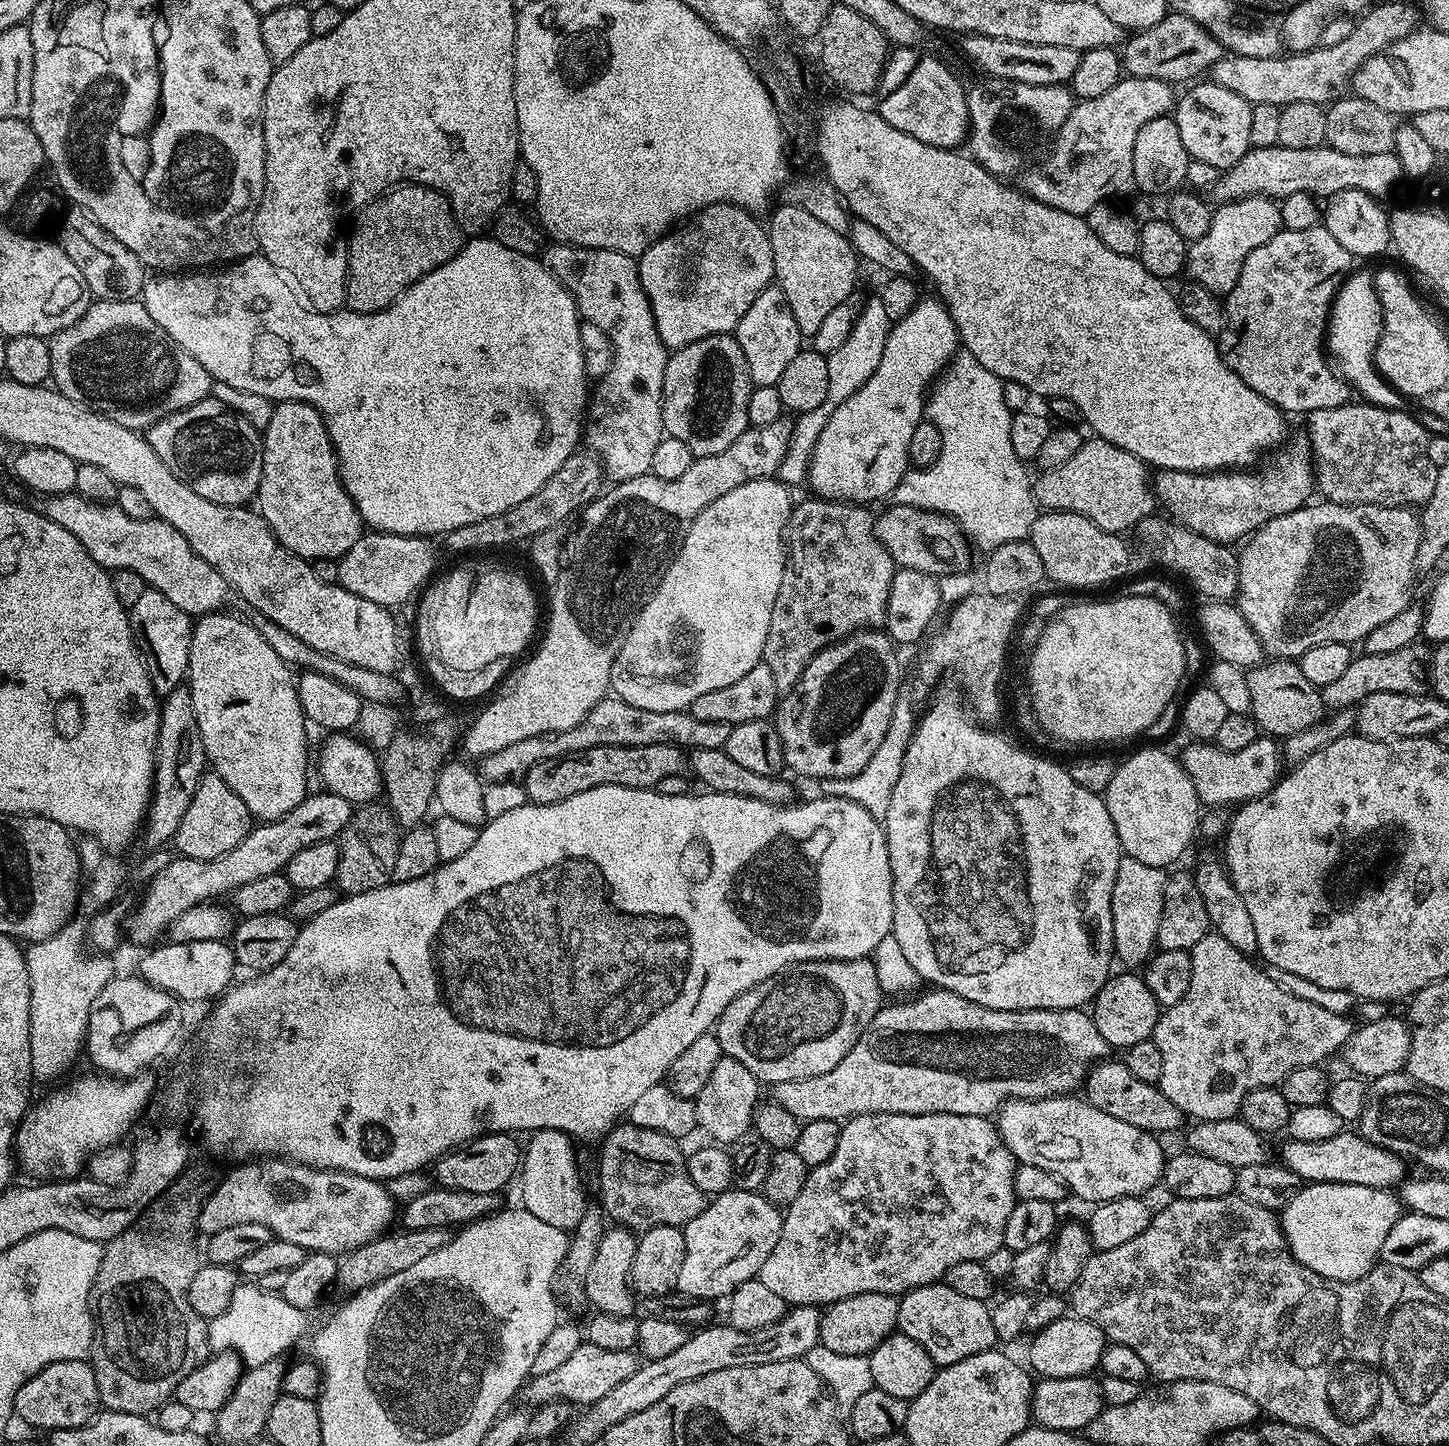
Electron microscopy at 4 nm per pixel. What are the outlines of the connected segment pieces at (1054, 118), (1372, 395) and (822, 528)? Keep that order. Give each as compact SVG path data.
M980 78L968 93L968 139L972 159L1001 178L1023 173L1040 151L1060 131L1074 107L1074 96L1065 85L1030 86L1026 82Z
M1353 271L1338 290L1332 303L1332 313L1328 315L1326 348L1331 359L1338 365L1345 380L1354 389L1361 401L1383 408L1403 409L1406 397L1397 392L1383 374L1376 369L1376 347L1382 334L1382 302L1378 302L1378 290L1374 286L1371 271Z
M811 498L793 507L786 529L786 559L782 586L774 602L770 630L762 663L770 666L774 686L781 694L788 692L802 678L802 670L820 653L842 640L842 634L853 636L858 632L858 616L874 614L876 604L888 604L886 592L896 573L896 563L886 554L886 546L876 537L876 521L867 507L842 500Z

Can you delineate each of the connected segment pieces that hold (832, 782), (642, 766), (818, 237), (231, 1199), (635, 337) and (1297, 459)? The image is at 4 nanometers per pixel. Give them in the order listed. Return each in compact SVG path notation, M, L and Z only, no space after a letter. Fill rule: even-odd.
M908 686L901 687L898 698L894 702L894 714L890 714L890 726L886 730L886 738L882 738L882 746L874 750L874 758L862 766L858 774L850 778L814 778L802 776L795 781L794 788L797 793L801 792L804 800L819 800L822 796L830 798L846 798L850 802L858 802L874 817L875 820L883 821L884 815L890 810L890 797L894 794L894 786L898 783L898 777L902 774L902 766L906 758L906 750L910 746L910 738L914 734L918 723L918 712L912 709L912 692Z
M675 744L658 746L594 746L571 752L558 758L546 758L524 775L522 787L529 801L534 804L553 804L574 794L582 794L594 786L626 786L627 788L651 788L662 778L683 776L686 772L685 749Z
M799 203L782 205L766 227L774 250L775 283L790 302L801 337L810 338L822 321L857 291L858 252L845 233L830 230L826 222L818 222Z
M253 1158L235 1167L200 1207L198 1228L205 1237L238 1222L258 1222L270 1226L275 1239L294 1242L308 1252L343 1254L385 1235L398 1210L381 1181L358 1174L312 1168L283 1158Z
M552 242L543 249L544 265L566 286L574 298L576 308L587 323L598 326L610 338L612 343L612 365L604 376L599 377L600 393L593 395L586 413L586 444L599 456L605 473L619 482L638 478L651 473L654 462L654 446L663 440L666 433L662 422L662 386L666 374L666 362L670 355L664 347L662 338L656 329L656 319L650 302L642 290L640 269L633 257L614 250L597 248L579 248L573 244Z
M1307 435L1294 436L1283 445L1282 450L1275 453L1276 465L1266 469L1265 472L1157 471L1154 476L1156 499L1163 507L1164 504L1168 507L1167 515L1173 521L1183 524L1191 532L1196 532L1199 536L1205 536L1219 544L1235 545L1235 540L1243 541L1266 522L1303 508L1313 499L1312 449Z

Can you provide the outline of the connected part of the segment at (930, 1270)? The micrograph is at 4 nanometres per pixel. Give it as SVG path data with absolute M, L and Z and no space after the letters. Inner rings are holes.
M875 1112L851 1116L843 1121L838 1134L838 1147L834 1154L830 1154L827 1162L822 1166L811 1169L806 1178L806 1186L802 1186L798 1198L788 1205L784 1212L782 1234L778 1238L778 1246L770 1250L770 1258L762 1262L762 1270L758 1279L762 1286L768 1287L778 1298L782 1298L785 1305L801 1308L802 1306L827 1306L836 1304L858 1294L890 1294L897 1298L905 1292L914 1290L918 1286L926 1286L943 1281L946 1270L957 1262L983 1261L994 1250L1004 1247L1006 1221L1010 1218L1010 1210L1016 1205L1014 1194L1014 1174L1017 1160L1010 1154L1010 1150L1002 1142L1000 1132L995 1123L986 1116L963 1116L962 1114L890 1114L889 1112Z

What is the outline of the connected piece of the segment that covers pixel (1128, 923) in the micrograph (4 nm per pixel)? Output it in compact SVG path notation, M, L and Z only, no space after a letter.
M1123 855L1115 875L1114 892L1111 895L1112 946L1115 957L1128 968L1140 968L1153 955L1157 931L1166 911L1169 873L1160 867L1142 864Z

